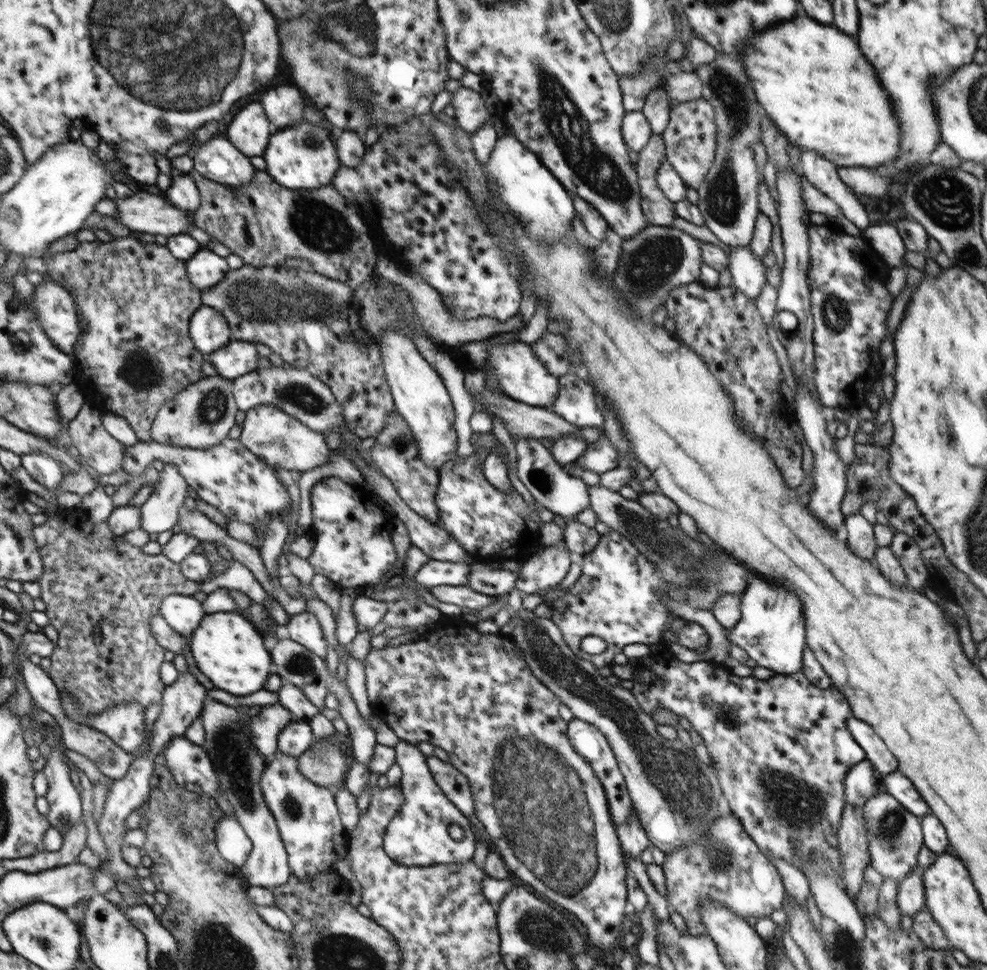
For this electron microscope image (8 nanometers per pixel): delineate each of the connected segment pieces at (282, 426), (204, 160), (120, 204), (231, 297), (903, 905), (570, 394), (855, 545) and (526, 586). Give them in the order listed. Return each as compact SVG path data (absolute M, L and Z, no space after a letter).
M259 405L246 412L242 424L240 441L246 444L254 456L260 457L266 465L300 473L318 469L330 460L331 449L326 445L325 436L314 432L298 419L272 405Z
M227 136L200 143L193 161L194 169L202 176L228 188L246 188L253 183L255 168L250 163L250 157Z
M146 192L133 194L127 199L116 199L117 215L115 219L124 224L130 231L148 234L162 234L162 236L174 236L180 233L187 233L190 225L193 224L193 213L186 212L170 204L163 195L152 196Z
M244 265L230 269L221 282L201 291L201 296L206 306L215 308L227 318L232 340L266 344L280 354L287 365L306 369L324 382L342 406L346 426L366 443L386 428L388 416L392 410L396 412L396 408L382 366L379 344L359 321L361 306L357 290L340 280L298 268Z
M914 870L898 886L898 909L901 915L911 918L922 911L926 904L926 889L922 881L921 871Z
M573 372L558 377L558 383L558 398L554 400L550 410L576 427L603 430L604 414L598 406L594 388Z
M860 513L846 515L844 524L848 532L848 548L856 556L874 562L873 558L878 546L874 537L873 525L869 524Z
M563 543L546 546L521 565L515 588L523 594L550 590L566 578L570 565L570 552Z

